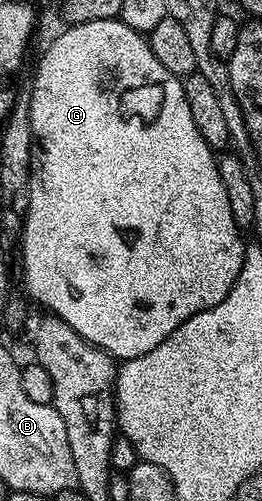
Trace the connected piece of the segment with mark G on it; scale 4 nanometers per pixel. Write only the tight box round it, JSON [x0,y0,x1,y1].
[18,18,245,360]

